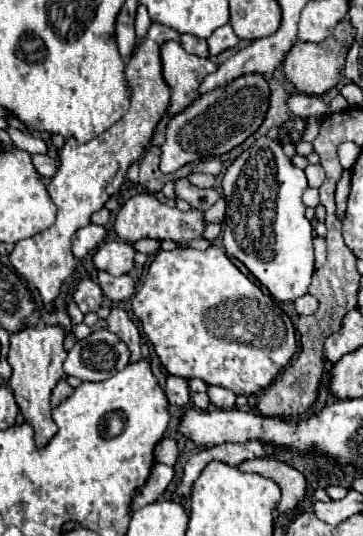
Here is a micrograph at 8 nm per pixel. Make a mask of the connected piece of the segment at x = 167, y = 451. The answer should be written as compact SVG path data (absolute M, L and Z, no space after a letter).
M163 439L161 443L155 445L153 455L155 455L157 463L165 463L165 465L173 467L175 461L177 461L177 445L175 445L175 441L173 439Z

